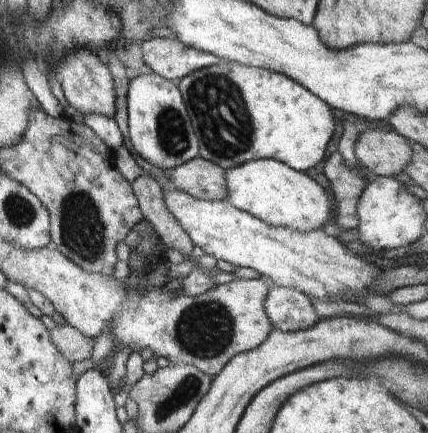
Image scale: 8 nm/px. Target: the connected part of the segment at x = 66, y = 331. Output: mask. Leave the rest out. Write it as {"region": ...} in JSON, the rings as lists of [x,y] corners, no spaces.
{"region":[[[68,324],[56,325],[49,331],[56,348],[72,363],[90,359],[95,341],[85,337],[79,330]]]}

